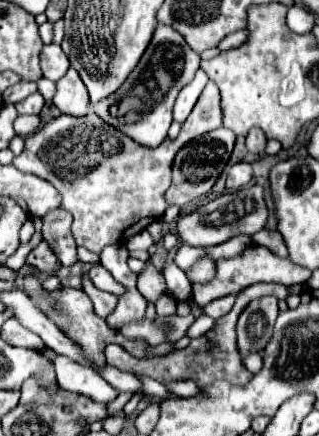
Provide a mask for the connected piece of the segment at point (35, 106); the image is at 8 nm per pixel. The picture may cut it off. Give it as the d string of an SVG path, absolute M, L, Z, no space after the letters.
M34 92L28 98L24 98L22 102L18 102L16 104L16 110L18 110L18 114L40 114L42 106L44 106L42 94L40 92Z

